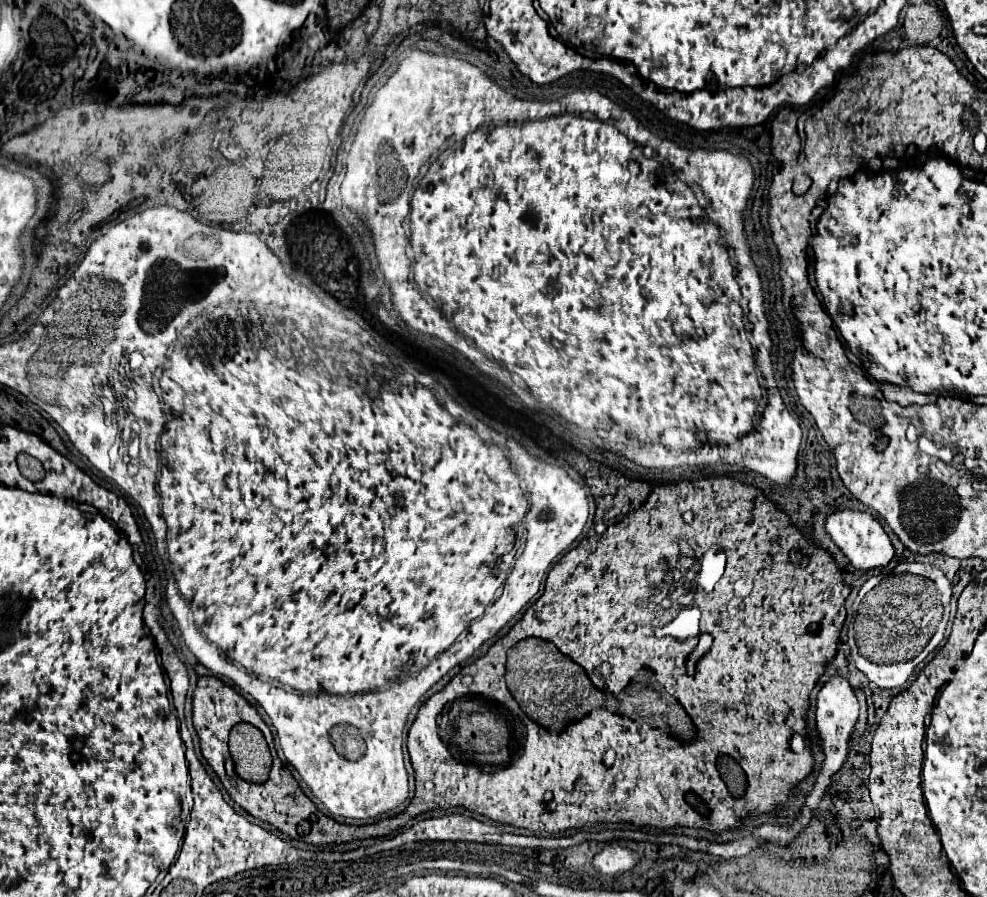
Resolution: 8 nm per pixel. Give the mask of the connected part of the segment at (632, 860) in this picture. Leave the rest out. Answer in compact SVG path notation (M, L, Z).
M617 843L607 845L593 859L593 867L605 875L619 875L619 873L631 871L635 865L637 865L637 853L625 847L619 847Z

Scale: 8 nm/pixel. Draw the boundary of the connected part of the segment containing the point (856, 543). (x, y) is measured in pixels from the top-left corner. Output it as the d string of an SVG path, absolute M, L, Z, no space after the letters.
M847 509L847 513L829 515L825 527L827 527L827 533L831 535L833 543L845 553L845 557L851 561L851 565L861 571L885 567L895 555L889 535L881 527L881 523L877 519L873 519L873 515L867 511L849 511Z

